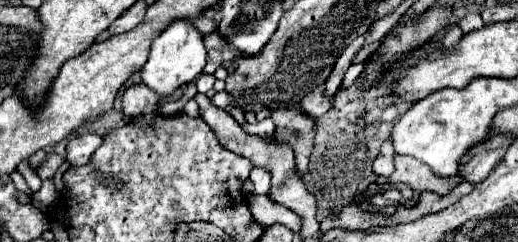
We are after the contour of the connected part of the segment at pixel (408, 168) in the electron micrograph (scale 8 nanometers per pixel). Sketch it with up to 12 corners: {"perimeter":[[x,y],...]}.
{"perimeter":[[395,154],[391,184],[414,191],[412,208],[421,192],[449,194],[461,178],[439,178],[427,164]]}

